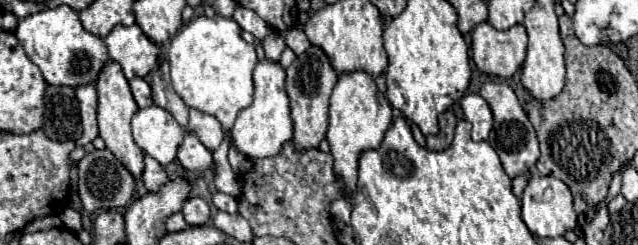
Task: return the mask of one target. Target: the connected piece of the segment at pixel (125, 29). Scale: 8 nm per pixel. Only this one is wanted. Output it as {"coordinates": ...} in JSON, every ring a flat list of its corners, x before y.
{"coordinates":[[117,26,105,38,105,46,109,50,109,58,119,62,125,78,131,80,133,76,145,78,155,66,159,58,159,48,143,34,143,30,133,26]]}

